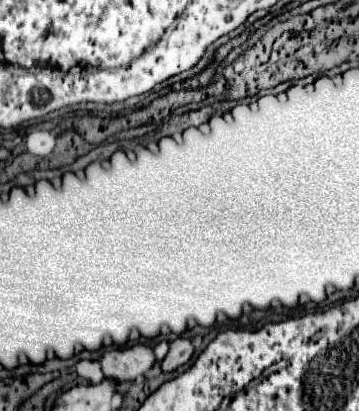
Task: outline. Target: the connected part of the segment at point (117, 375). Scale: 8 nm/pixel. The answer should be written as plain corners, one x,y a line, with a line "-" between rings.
139,343
133,347
123,347
123,349
117,347
117,349
105,351
99,363
105,377
111,377
123,383
123,381
131,381
145,375
153,367
155,355
149,345

